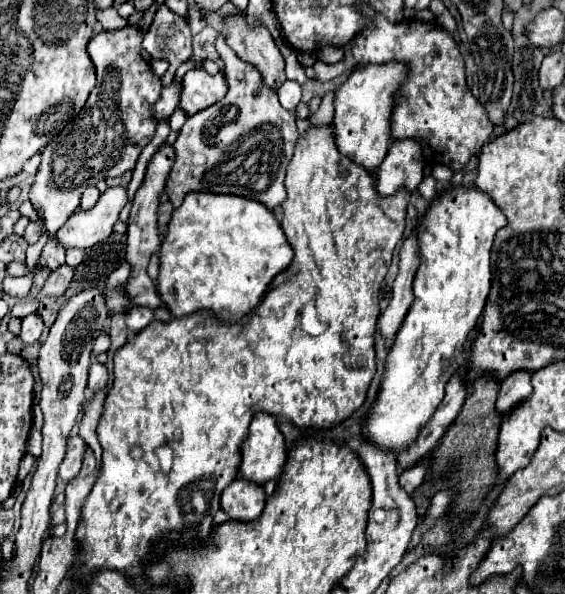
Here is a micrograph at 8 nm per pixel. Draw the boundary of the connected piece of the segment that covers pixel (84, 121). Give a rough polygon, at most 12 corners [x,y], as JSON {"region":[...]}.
{"region":[[136,27],[102,31],[98,83],[30,189],[48,233],[136,167],[162,81]]}

